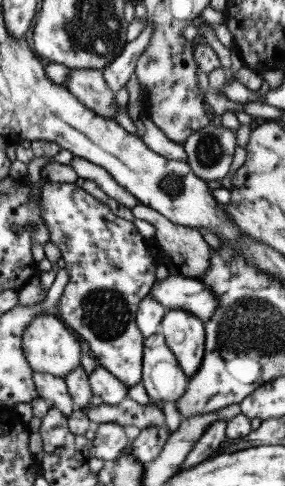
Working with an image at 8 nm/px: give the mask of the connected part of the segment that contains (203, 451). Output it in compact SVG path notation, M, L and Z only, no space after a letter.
M214 420L210 428L198 438L198 441L188 450L182 463L177 467L178 470L190 469L193 465L210 458L212 451L225 439L226 420Z

